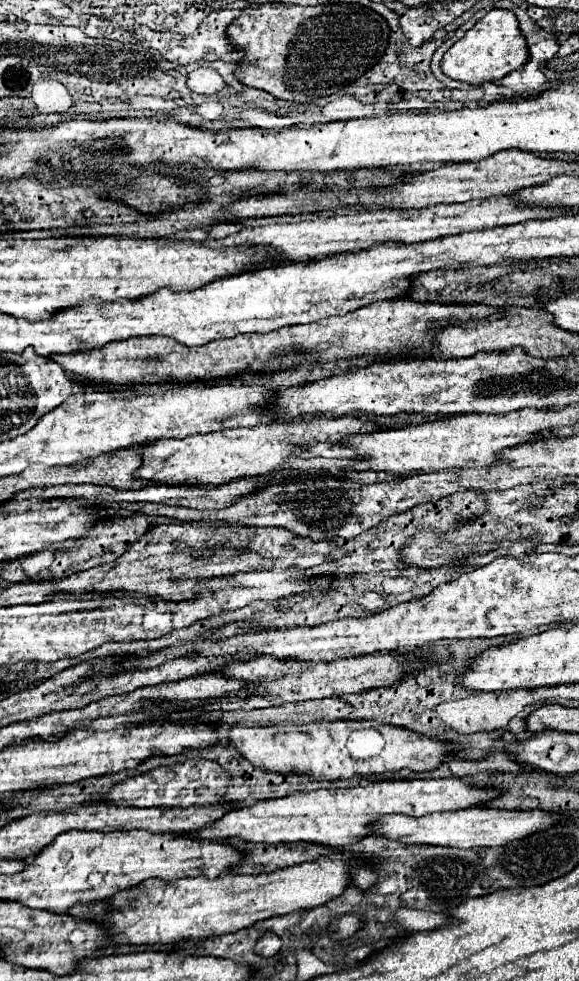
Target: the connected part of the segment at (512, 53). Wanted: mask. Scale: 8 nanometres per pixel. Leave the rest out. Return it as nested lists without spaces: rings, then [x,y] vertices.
[[[495,8],[487,12],[471,30],[465,32],[461,40],[457,40],[441,58],[441,70],[445,76],[453,80],[461,80],[467,84],[483,84],[497,78],[503,78],[511,70],[521,68],[529,58],[525,36],[519,28],[519,22],[511,10]]]

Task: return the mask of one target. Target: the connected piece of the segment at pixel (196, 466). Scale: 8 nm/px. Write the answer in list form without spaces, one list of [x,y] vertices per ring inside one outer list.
[[[315,416],[307,420],[297,422],[271,422],[271,424],[259,424],[255,428],[231,428],[223,432],[209,432],[209,434],[195,434],[187,436],[183,440],[157,440],[153,446],[143,450],[143,466],[135,472],[137,478],[155,480],[159,484],[185,484],[185,486],[219,486],[233,478],[243,476],[267,476],[275,468],[283,464],[283,460],[289,454],[297,454],[301,458],[313,458],[313,456],[325,456],[325,458],[355,458],[355,452],[349,446],[341,446],[339,442],[347,438],[349,434],[357,432],[373,432],[379,430],[377,424],[365,422],[355,416],[341,416],[341,418],[327,418],[327,416]]]

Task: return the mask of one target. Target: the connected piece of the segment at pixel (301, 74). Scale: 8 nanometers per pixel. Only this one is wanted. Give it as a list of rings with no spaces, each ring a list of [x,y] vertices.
[[[251,4],[227,28],[229,40],[245,52],[241,68],[235,72],[237,80],[245,86],[255,86],[289,102],[313,102],[321,96],[335,94],[339,88],[353,84],[367,70],[371,70],[389,46],[387,20],[361,4],[321,4],[321,6],[295,6],[295,4]]]

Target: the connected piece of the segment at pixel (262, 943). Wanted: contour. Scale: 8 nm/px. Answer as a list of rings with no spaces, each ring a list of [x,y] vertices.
[[[265,932],[255,942],[255,954],[259,956],[275,956],[279,950],[281,950],[281,938],[277,938],[277,934],[273,932]]]

